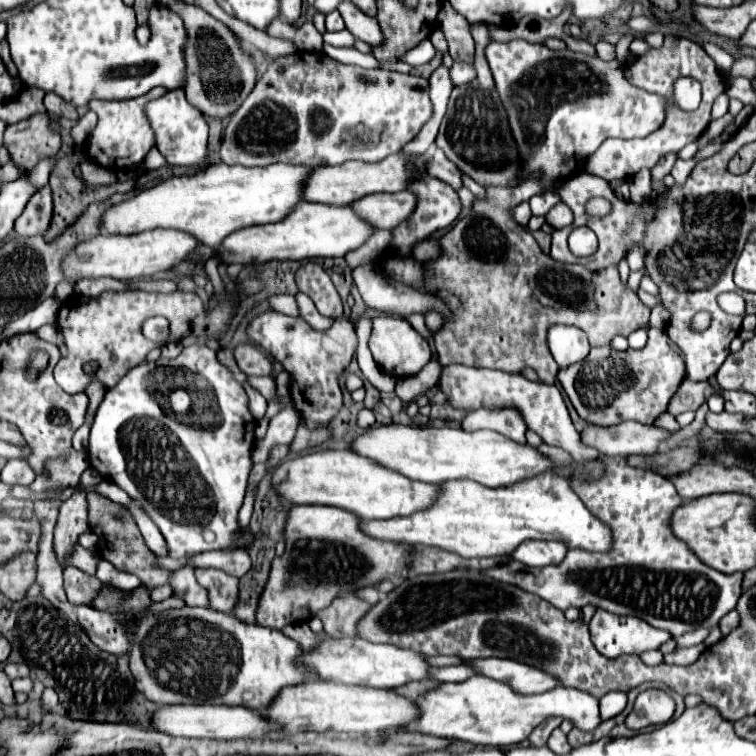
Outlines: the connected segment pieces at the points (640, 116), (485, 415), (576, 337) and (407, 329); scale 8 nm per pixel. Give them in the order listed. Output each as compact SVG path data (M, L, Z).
M512 40L506 44L490 42L486 46L486 58L522 158L522 178L532 172L540 172L544 186L580 172L586 158L594 154L606 138L648 136L664 122L666 98L632 86L624 78L622 64L618 60L604 62L580 52L550 50L544 44L532 44L526 40Z
M480 408L476 412L468 412L462 420L462 428L468 432L474 430L494 430L518 444L526 444L524 432L526 424L516 410L486 410Z
M552 326L548 332L548 346L560 368L582 362L582 358L590 352L586 334L582 334L576 326Z
M379 315L372 319L372 332L369 339L376 364L394 376L412 376L420 372L432 358L430 344L404 320L398 316Z

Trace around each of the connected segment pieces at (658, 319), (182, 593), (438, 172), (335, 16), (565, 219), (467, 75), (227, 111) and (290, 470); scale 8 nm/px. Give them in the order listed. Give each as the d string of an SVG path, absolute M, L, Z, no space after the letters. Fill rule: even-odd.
M658 302L651 310L649 325L650 327L664 328L669 319L670 313L660 304L660 302Z
M184 566L174 572L170 578L170 586L174 588L174 594L184 598L186 606L208 606L208 594L206 588L202 588L196 578L194 570L190 566Z
M438 148L434 150L434 154L426 160L426 168L428 168L428 174L432 174L432 176L444 180L444 182L448 182L454 190L458 190L458 188L462 186L460 172L458 172L456 164L450 162L450 160L442 154L442 150L438 150Z
M334 10L334 12L330 12L330 14L326 16L326 30L328 30L328 32L344 30L344 20L342 20L342 16L340 16L338 10Z
M558 202L556 206L552 206L550 212L546 214L546 222L552 224L554 228L570 226L572 220L574 220L574 218L572 218L572 210L570 210L566 204L562 204L562 202Z
M454 62L454 66L450 68L450 80L452 84L468 84L470 80L474 80L474 68L464 62Z
M186 2L160 4L174 10L186 26L186 100L210 118L222 120L232 116L256 84L254 60L242 48L240 38L222 22L210 18L200 6L186 6Z
M320 450L282 462L272 472L272 488L292 504L324 504L352 512L362 520L386 520L408 516L434 504L438 486L414 482L394 470L374 464L368 458L358 458L350 450Z

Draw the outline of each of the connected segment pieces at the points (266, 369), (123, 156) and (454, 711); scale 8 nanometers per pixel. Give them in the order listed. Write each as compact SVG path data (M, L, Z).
M252 344L238 346L234 356L236 356L236 364L240 366L240 370L246 372L248 376L270 376L272 372L272 362L268 354Z
M158 86L154 90L150 90L144 96L132 98L132 100L120 100L120 102L104 102L104 100L92 100L88 104L90 110L94 110L98 114L98 124L92 130L90 138L88 138L88 154L94 162L102 162L102 164L116 164L118 168L130 168L134 164L140 164L144 160L144 156L150 152L150 148L154 146L154 130L150 130L150 122L144 114L144 106L146 102L160 98L162 94L166 94L166 88Z
M472 676L464 682L442 682L418 696L414 702L420 716L410 724L410 728L406 726L398 732L420 732L452 740L466 740L480 746L514 746L526 742L534 726L550 716L568 718L580 730L594 730L602 722L598 700L588 692L556 686L544 694L522 696L512 692L512 688L504 682L496 682L486 676Z

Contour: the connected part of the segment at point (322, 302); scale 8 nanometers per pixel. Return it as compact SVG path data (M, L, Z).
M314 260L304 262L296 270L296 286L312 299L317 310L323 316L332 319L342 316L341 298L328 273L318 262L314 262Z

